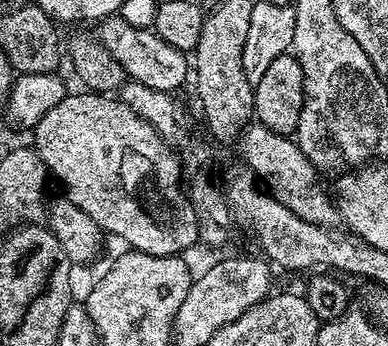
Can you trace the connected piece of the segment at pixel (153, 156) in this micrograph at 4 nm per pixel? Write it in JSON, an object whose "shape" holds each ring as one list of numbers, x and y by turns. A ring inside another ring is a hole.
{"shape":[[94,92,82,93,68,93,57,108,49,108,33,127,33,149,40,163,54,177,55,174,59,177,70,202,77,204,81,212,93,216,100,230,108,235,116,234,121,241,128,242,126,245,130,249,153,256,179,256,187,252,183,250,199,242,199,214,191,202,190,193,181,185,181,162,178,157,175,159,171,151,174,149,123,101]]}

